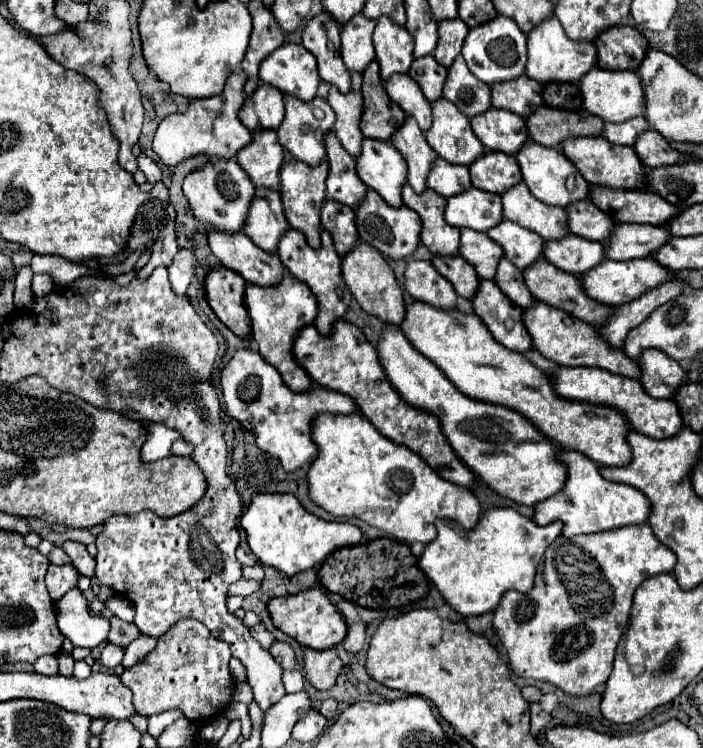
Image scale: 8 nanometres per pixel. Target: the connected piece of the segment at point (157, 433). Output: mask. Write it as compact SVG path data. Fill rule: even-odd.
M142 420L142 426L146 428L146 442L142 446L140 458L142 462L156 462L160 458L170 456L170 446L174 440L178 440L180 432L176 428L168 428L160 422L146 422Z

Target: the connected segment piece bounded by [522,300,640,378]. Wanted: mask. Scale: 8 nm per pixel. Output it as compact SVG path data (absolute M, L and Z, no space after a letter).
M534 300L532 306L522 312L522 322L532 338L532 346L544 358L548 358L560 366L596 366L596 368L604 368L604 370L608 370L612 374L620 374L620 376L630 376L630 378L640 376L638 364L632 358L628 358L624 352L610 348L598 336L594 326L590 326L542 300Z

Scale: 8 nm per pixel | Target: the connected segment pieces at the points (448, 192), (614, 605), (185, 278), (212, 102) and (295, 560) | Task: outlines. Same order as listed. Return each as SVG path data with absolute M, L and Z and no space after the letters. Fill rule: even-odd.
M436 158L428 178L426 178L426 186L436 190L440 196L450 198L460 194L462 190L468 190L470 184L470 172L468 166L458 166L458 164L450 164L444 158Z
M648 522L590 536L558 536L544 552L544 566L534 588L528 594L510 590L494 608L494 628L508 650L512 672L520 678L550 682L572 696L586 696L602 688L612 672L614 652L628 624L634 590L652 574L672 572L674 564L674 552L654 536Z
M180 250L178 256L174 258L174 264L168 268L170 274L170 284L176 296L184 296L186 288L190 284L190 278L194 276L194 254L190 250Z
M238 70L232 72L224 84L224 92L210 98L192 100L184 114L170 114L166 116L154 134L154 152L166 166L174 166L190 156L206 154L210 158L234 158L238 150L252 142L250 130L240 122L238 110L244 104L244 82L246 72Z
M254 494L240 518L240 526L246 530L250 550L260 558L260 562L264 566L274 566L286 576L322 564L330 552L342 546L362 542L358 526L350 522L326 522L306 512L294 494Z

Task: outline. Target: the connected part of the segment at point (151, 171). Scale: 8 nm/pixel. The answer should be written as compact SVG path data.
M141 154L137 158L137 162L139 169L144 172L148 182L155 184L162 181L161 169L153 159L145 154Z

